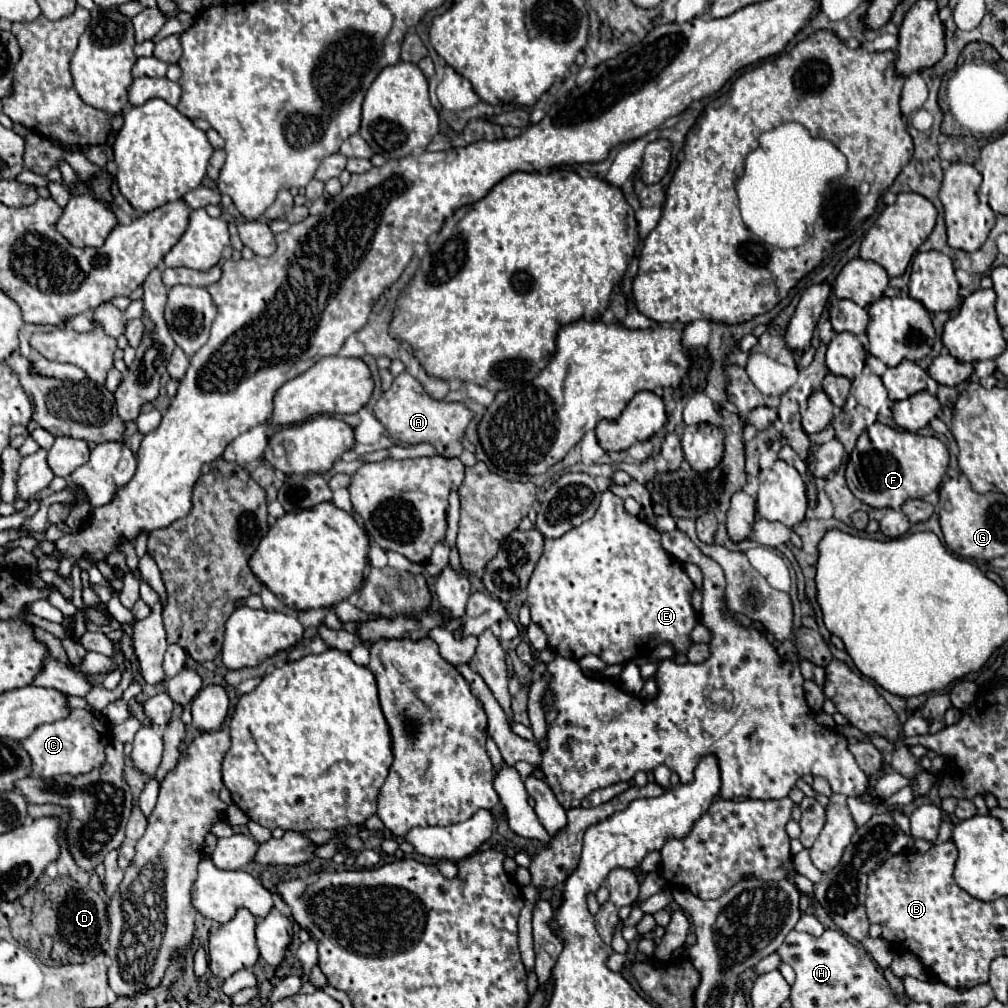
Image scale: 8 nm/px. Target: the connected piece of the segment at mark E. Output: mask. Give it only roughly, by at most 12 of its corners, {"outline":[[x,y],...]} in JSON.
{"outline":[[612,491],[528,583],[578,661],[692,645],[694,583]]}

